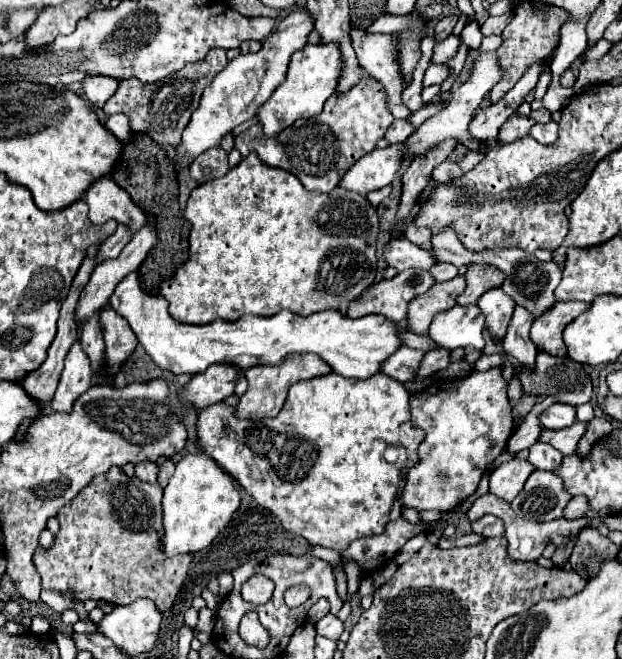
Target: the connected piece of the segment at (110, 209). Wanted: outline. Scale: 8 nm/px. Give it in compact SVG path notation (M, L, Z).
M110 176L92 184L86 192L86 204L90 208L90 222L104 224L108 220L116 220L132 232L138 232L146 222L144 212L126 196L126 190L118 188Z

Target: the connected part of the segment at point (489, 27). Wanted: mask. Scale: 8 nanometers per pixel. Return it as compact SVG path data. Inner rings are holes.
M506 12L506 14L502 14L502 16L490 16L484 24L482 24L482 34L484 36L490 36L490 34L500 34L504 28L506 28L506 24L508 24L508 20L510 20L510 14L512 12Z

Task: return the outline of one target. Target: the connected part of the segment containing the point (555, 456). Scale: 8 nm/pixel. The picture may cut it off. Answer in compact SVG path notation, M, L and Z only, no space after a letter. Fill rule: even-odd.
M536 442L532 448L530 448L530 456L528 460L540 468L540 470L556 470L562 462L562 454L552 448L550 444L544 444L544 442Z

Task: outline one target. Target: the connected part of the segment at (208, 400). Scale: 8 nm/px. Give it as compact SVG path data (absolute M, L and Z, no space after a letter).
M214 364L206 372L192 376L188 386L180 392L180 400L188 402L196 410L210 404L222 402L234 394L240 368L230 368L230 364Z

